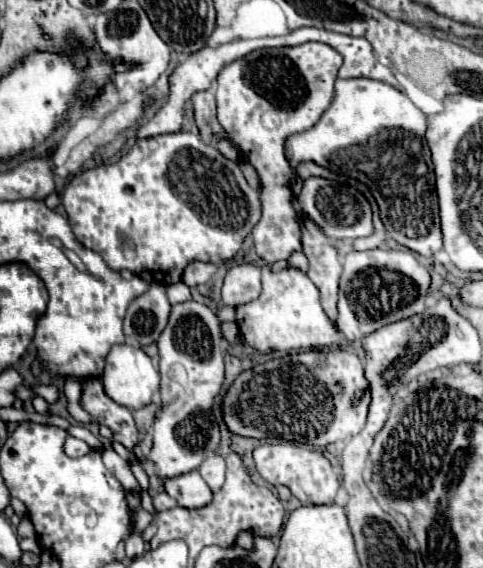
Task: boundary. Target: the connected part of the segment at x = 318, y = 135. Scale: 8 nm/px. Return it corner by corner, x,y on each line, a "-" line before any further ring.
338,79
332,105
324,111
320,121
308,131
294,133
286,139
286,157
296,167
300,161
316,161
328,169
350,173
350,177
364,181
378,205
386,231
404,247
430,257
442,249
442,231
438,217
438,197
434,187
434,167
430,149
424,139
426,115
392,85
374,79

